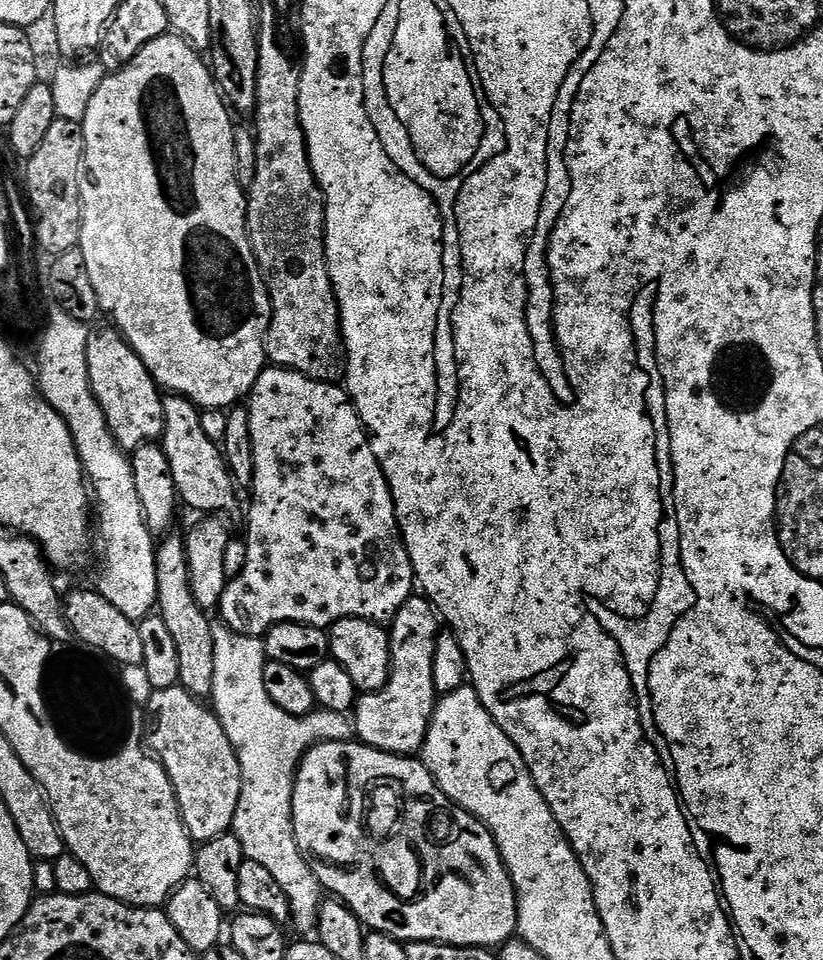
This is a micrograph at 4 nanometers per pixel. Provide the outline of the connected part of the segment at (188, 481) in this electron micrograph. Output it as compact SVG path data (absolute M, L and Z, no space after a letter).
M165 395L162 447L174 474L174 486L179 492L179 499L200 512L196 514L224 514L227 508L235 506L237 489L228 471L228 463L224 461L221 445L206 438L206 430L202 430L200 413L201 409L185 396Z

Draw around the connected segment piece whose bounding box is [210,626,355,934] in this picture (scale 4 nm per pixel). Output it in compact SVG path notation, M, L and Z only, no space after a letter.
M225 626L213 627L214 634L214 690L210 697L211 707L216 717L222 722L222 730L226 730L226 738L230 738L230 746L234 746L234 754L238 758L242 790L238 798L238 810L234 814L231 831L235 832L238 842L242 842L244 859L258 862L270 870L274 882L282 886L282 894L286 894L286 902L290 906L290 924L300 934L312 934L316 931L320 905L326 899L314 870L308 860L298 850L298 842L294 838L294 822L292 821L292 795L296 785L296 771L300 769L300 760L313 748L325 740L352 740L355 737L353 719L342 712L325 712L313 710L305 716L286 714L282 706L278 706L266 694L266 682L262 682L262 670L266 663L264 642L261 637L238 634Z

